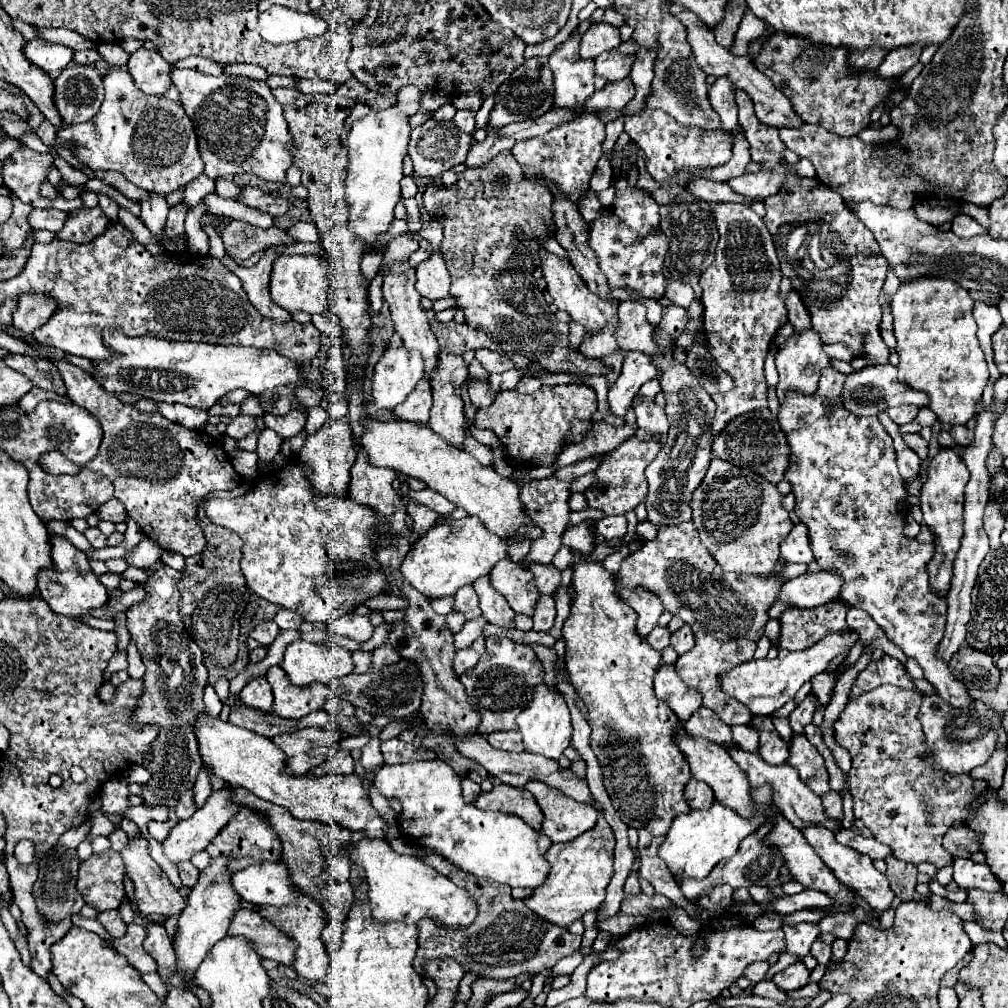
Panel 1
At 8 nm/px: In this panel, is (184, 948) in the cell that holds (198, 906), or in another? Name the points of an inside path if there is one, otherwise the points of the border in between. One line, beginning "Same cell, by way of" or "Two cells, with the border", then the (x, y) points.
Same cell, by way of (194, 927)

